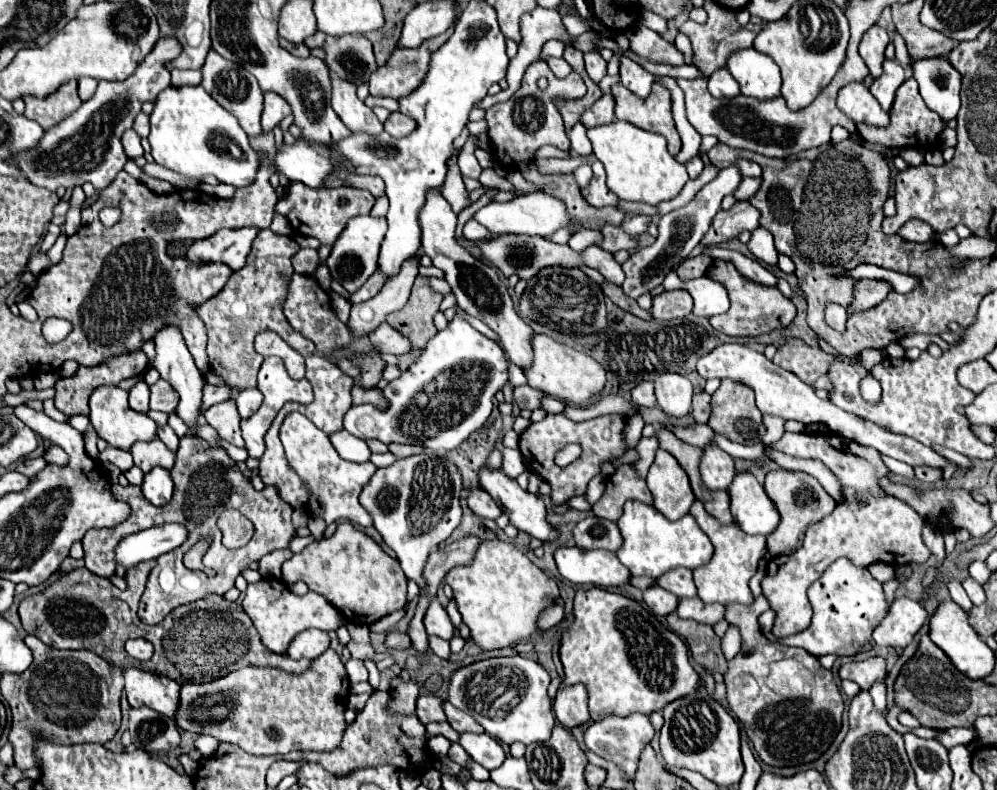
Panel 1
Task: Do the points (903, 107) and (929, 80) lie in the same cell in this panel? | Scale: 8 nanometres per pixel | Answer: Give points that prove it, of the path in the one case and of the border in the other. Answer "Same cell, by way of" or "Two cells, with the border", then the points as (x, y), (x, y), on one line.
Two cells, with the border (911, 75), (917, 80), (924, 104), (938, 114), (947, 124)

